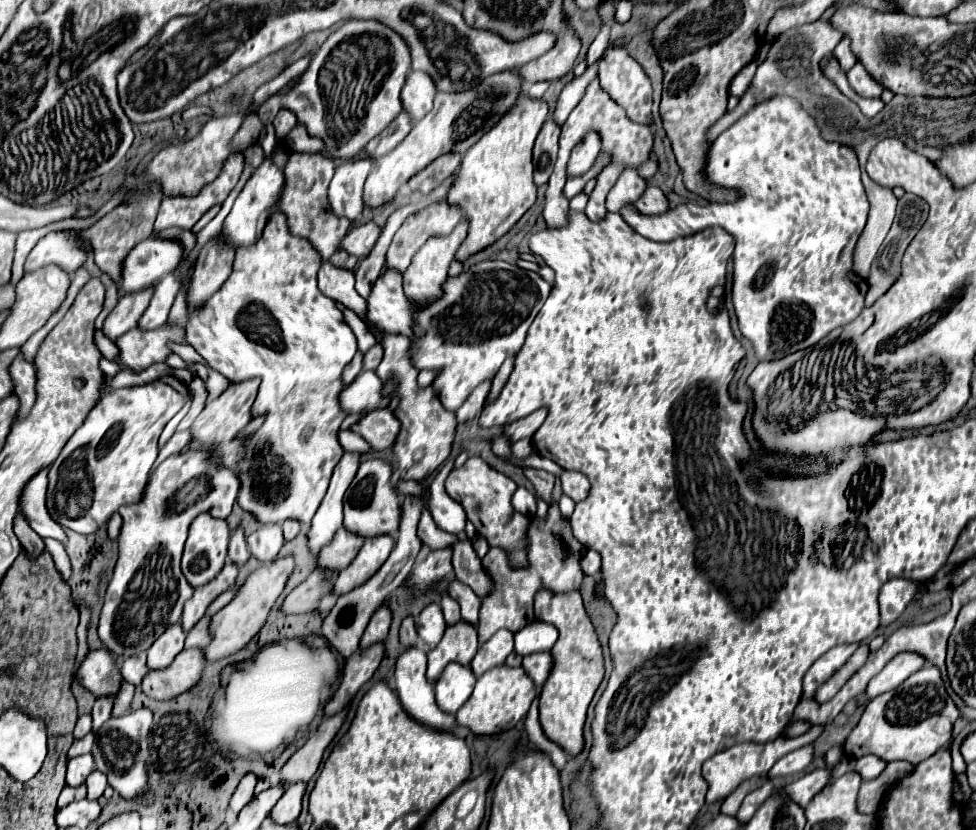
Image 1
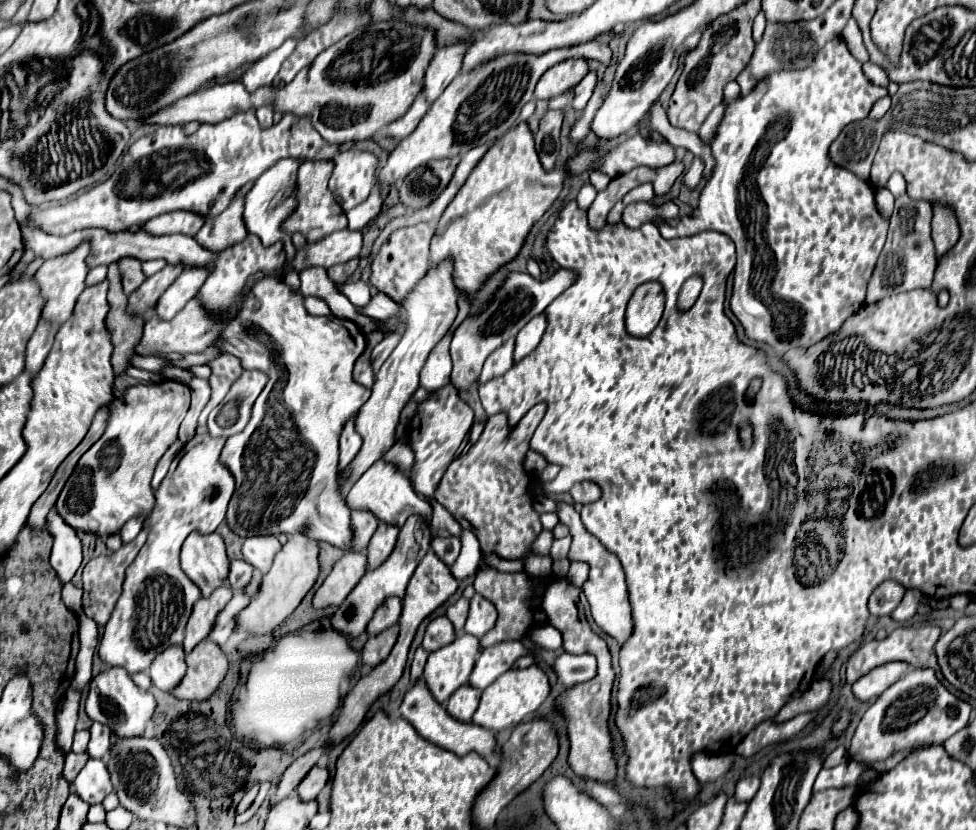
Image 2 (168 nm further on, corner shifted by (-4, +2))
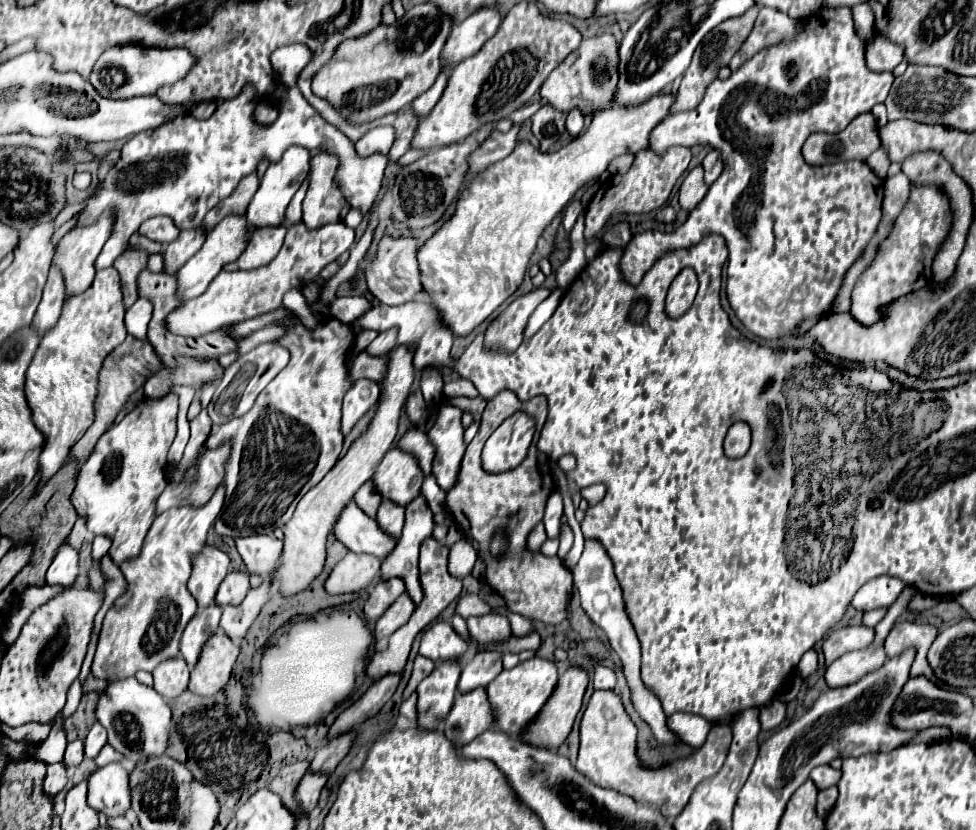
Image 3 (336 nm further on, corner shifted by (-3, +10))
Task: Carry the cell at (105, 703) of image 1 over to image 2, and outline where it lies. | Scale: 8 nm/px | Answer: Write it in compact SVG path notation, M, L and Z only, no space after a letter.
M98 722L90 728L90 742L88 742L88 756L102 758L110 748L110 730Z

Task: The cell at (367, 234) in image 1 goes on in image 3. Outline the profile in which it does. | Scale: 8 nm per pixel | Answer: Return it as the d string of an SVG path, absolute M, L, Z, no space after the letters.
M303 222L297 226L291 226L291 228L287 228L283 248L273 262L269 262L261 268L255 268L255 270L219 272L201 296L189 300L189 302L177 306L173 312L169 312L169 316L165 320L165 328L167 328L167 332L179 334L179 336L205 336L209 332L221 330L227 324L235 324L235 322L241 322L247 318L261 316L265 312L273 312L281 306L285 292L289 292L291 288L301 288L301 286L309 284L309 280L317 278L319 272L329 262L333 262L345 250L349 250L353 240L355 240L355 232L349 226L345 226L343 222L325 224L317 230L305 230Z

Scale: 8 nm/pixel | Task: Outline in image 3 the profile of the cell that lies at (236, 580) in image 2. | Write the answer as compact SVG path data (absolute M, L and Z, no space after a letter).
M231 570L225 580L219 586L219 592L215 596L219 606L227 606L227 604L239 604L247 590L249 590L249 572L239 572L239 570Z

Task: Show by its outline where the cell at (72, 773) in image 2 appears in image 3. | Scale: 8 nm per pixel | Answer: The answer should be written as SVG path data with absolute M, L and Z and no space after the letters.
M63 762L57 764L49 764L47 766L47 776L43 782L43 790L49 796L55 796L57 792L61 792L61 788L67 784L67 766Z

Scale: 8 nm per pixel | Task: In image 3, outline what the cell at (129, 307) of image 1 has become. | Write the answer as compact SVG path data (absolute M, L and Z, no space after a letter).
M201 228L183 230L181 236L177 240L173 240L167 246L167 250L163 252L165 272L175 274L195 252L199 252L203 242L205 242L205 232L201 232Z

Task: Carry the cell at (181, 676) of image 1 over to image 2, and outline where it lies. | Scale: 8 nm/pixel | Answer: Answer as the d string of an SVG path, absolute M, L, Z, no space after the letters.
M202 640L202 644L186 656L186 664L186 676L172 690L172 694L182 700L208 700L228 672L226 654L210 640Z

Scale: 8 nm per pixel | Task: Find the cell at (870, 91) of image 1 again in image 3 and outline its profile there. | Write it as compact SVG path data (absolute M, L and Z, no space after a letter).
M873 36L867 42L867 68L873 72L891 72L903 60L903 48L883 40L883 36Z

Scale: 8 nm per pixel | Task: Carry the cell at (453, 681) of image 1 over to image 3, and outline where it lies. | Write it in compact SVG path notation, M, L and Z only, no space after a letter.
M475 688L473 692L457 694L449 716L445 718L445 736L461 748L469 740L477 738L481 732L493 728L493 712L485 694L485 688Z

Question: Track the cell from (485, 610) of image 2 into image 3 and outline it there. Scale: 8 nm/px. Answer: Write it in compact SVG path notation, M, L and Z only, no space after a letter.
M495 612L483 616L471 616L467 618L467 626L469 626L469 634L477 642L495 642L511 636L509 620Z

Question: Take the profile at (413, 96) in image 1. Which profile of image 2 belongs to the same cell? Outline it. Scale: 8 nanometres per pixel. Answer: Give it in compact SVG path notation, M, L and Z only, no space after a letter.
M464 40L458 44L450 44L446 48L440 48L436 52L434 60L430 62L426 70L424 90L422 90L428 102L434 102L444 92L444 88L460 74L462 60L464 60L468 46L470 46L470 40Z

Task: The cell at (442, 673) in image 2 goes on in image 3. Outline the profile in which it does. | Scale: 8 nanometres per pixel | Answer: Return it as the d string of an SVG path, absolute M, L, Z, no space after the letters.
M439 660L435 670L419 684L419 726L435 730L453 706L461 676L459 660Z

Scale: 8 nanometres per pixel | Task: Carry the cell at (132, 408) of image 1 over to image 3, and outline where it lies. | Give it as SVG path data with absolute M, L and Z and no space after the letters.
M167 394L163 398L147 398L145 396L141 402L137 402L137 406L119 424L113 424L97 440L89 460L81 466L81 470L77 474L75 490L71 494L71 504L77 510L77 514L81 518L85 518L87 528L93 534L103 534L113 540L109 554L117 566L123 560L139 554L143 538L155 520L155 502L157 502L159 494L163 492L163 488L167 486L163 470L167 464L169 446L177 434L177 410L179 410L177 394Z

